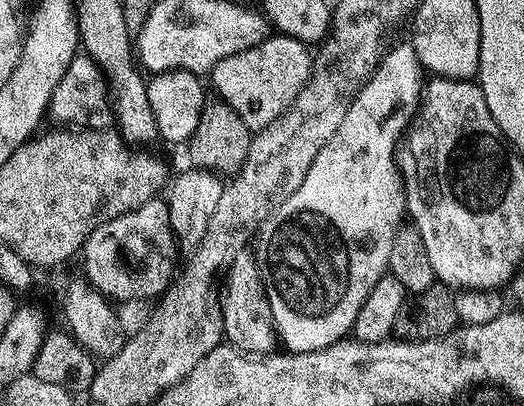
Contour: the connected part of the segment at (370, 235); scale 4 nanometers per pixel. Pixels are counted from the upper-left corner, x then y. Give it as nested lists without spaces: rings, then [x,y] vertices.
[[[403,41],[398,47],[393,47],[380,56],[377,67],[373,74],[365,80],[353,95],[349,102],[347,113],[343,113],[343,121],[339,129],[335,129],[331,141],[319,149],[315,161],[311,161],[311,169],[307,169],[307,177],[303,177],[303,185],[283,201],[275,210],[265,218],[265,223],[255,236],[255,258],[257,267],[261,271],[261,280],[267,293],[267,301],[271,305],[273,322],[277,329],[277,337],[280,346],[286,352],[307,353],[308,351],[321,351],[327,345],[337,343],[346,338],[353,330],[355,317],[359,317],[359,309],[363,309],[363,301],[367,301],[367,293],[375,289],[375,285],[380,281],[389,270],[389,258],[391,257],[391,245],[397,236],[397,230],[403,225],[406,218],[405,210],[405,183],[401,180],[401,168],[395,156],[399,151],[399,144],[403,136],[408,132],[412,122],[417,117],[418,110],[423,102],[423,68],[416,51],[409,41]]]

